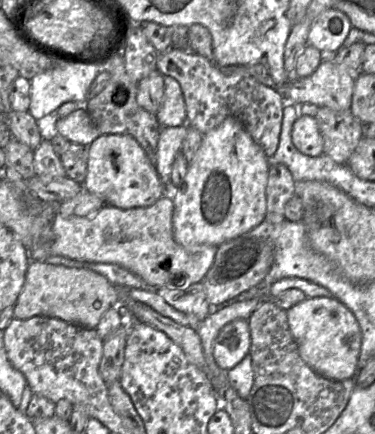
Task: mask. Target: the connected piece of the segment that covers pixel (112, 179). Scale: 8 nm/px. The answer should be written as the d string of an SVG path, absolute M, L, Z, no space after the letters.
M121 134L101 135L88 146L87 175L82 187L101 198L106 205L121 209L149 207L168 192L157 172L156 163L150 160L136 139Z

